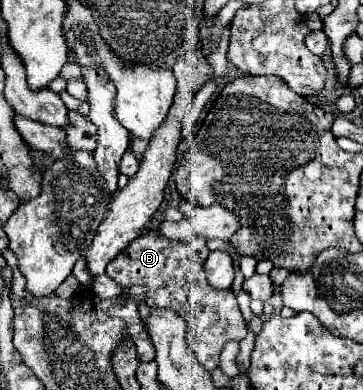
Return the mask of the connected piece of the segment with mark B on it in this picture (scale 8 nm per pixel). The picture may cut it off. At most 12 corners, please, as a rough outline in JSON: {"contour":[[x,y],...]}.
{"contour":[[147,229],[109,265],[121,287],[147,285],[151,309],[187,323],[211,373],[247,323],[231,290],[203,271],[209,249]]}

